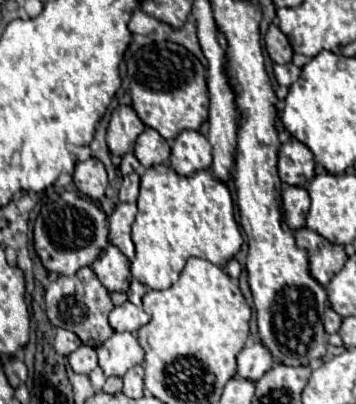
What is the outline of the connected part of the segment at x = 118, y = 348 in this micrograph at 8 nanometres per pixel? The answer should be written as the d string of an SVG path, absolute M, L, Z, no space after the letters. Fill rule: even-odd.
M114 332L98 348L98 364L106 376L124 376L132 366L142 364L144 352L130 332Z

